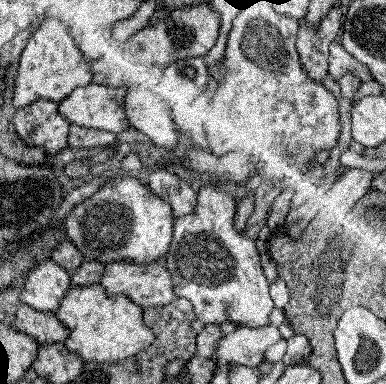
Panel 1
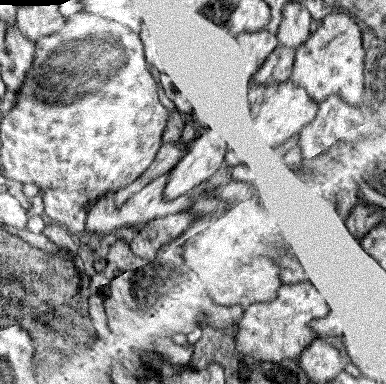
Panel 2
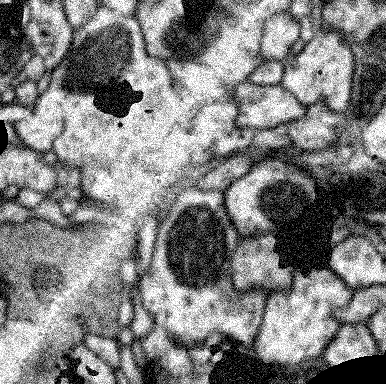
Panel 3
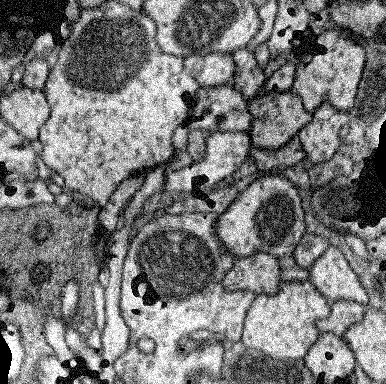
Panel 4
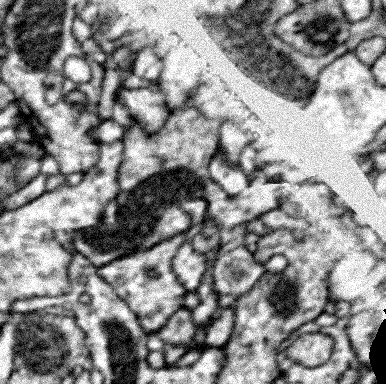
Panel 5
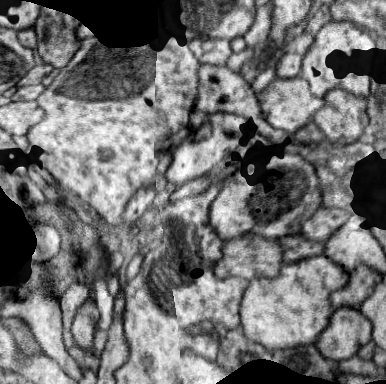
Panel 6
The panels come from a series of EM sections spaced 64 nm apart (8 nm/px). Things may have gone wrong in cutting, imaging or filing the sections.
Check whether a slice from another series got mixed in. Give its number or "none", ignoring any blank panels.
5

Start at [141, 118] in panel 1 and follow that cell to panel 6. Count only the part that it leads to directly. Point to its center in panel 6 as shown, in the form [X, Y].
[188, 162]

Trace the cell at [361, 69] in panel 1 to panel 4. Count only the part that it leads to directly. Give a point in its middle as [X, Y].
[45, 41]

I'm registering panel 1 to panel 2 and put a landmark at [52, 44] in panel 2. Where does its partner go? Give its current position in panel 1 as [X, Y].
[281, 23]

